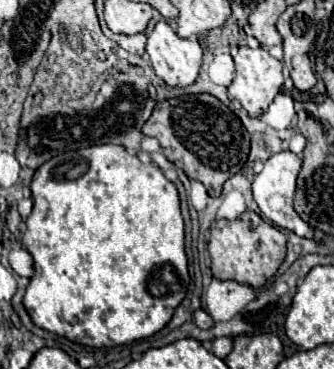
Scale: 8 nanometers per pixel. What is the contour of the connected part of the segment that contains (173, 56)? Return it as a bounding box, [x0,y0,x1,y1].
[146,21,202,87]

